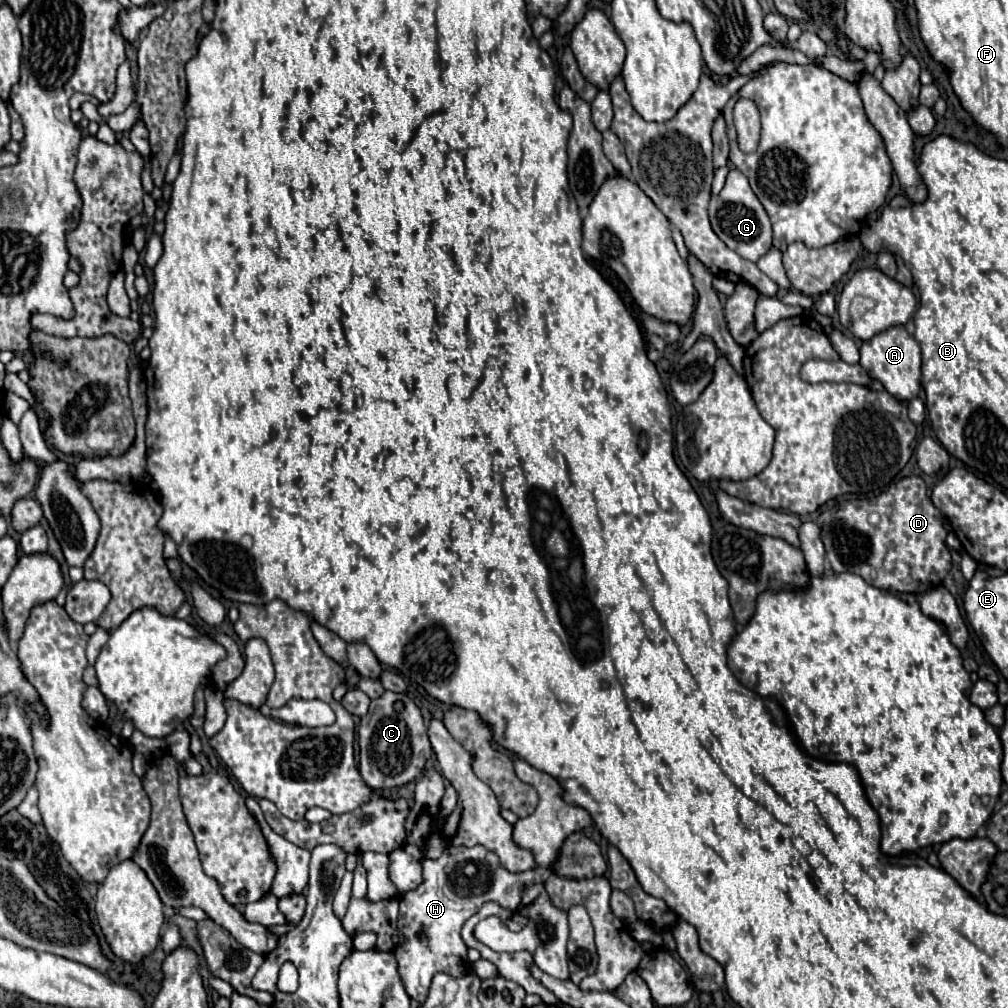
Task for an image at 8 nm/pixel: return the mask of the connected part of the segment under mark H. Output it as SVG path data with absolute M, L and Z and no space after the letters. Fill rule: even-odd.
M447 847L439 859L423 861L423 883L399 897L399 945L395 947L395 959L399 967L399 977L407 995L419 1003L425 1001L431 979L435 973L447 973L451 977L463 977L469 973L467 951L461 939L463 923L479 911L479 907L489 901L489 895L503 895L503 907L515 911L521 903L525 887L533 883L543 883L551 875L549 869L535 867L527 873L509 873L499 865L495 853L475 847ZM421 929L425 939L419 939Z

